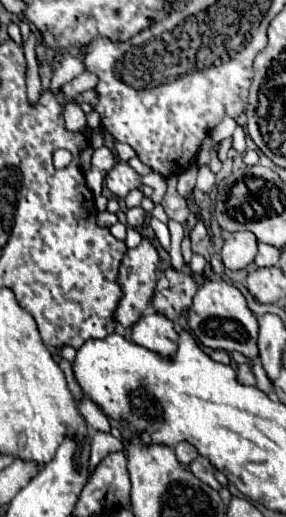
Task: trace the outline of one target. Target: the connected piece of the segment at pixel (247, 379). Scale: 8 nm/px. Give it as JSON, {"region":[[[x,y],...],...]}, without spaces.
{"region":[[[245,362],[237,368],[237,378],[239,378],[241,384],[255,384],[255,374],[253,374],[249,362]]]}

